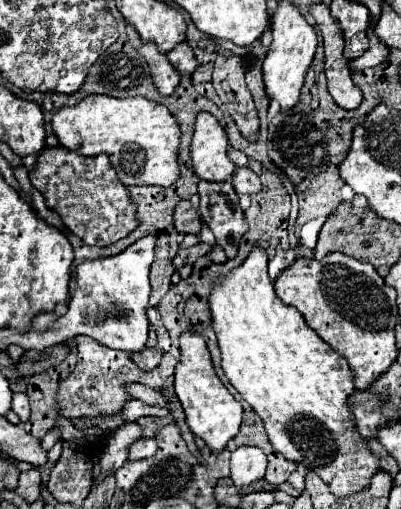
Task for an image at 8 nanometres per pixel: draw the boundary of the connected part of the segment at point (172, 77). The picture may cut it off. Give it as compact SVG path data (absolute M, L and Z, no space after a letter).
M129 22L125 24L125 34L127 34L127 42L147 60L147 64L151 68L151 78L153 78L157 90L161 94L165 94L165 96L173 94L173 90L179 84L179 72L173 70L173 66L169 64L167 56L161 54L157 50L157 46L153 46L153 42L143 44L141 38L139 38L139 34L137 34L137 30Z

